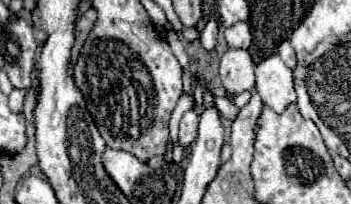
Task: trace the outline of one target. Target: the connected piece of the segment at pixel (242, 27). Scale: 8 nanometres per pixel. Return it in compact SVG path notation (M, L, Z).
M238 22L224 31L226 43L230 49L248 49L252 43L250 26L247 22Z

